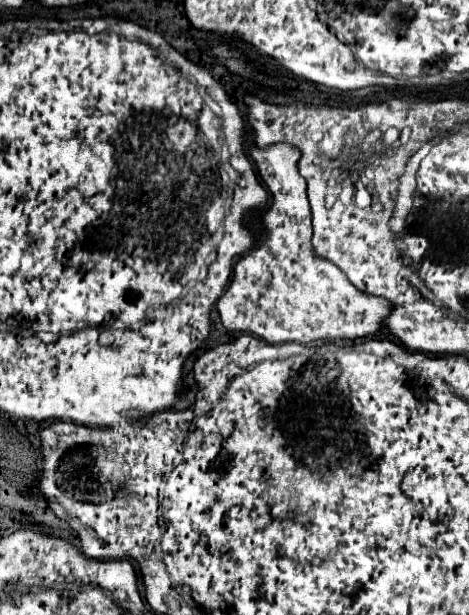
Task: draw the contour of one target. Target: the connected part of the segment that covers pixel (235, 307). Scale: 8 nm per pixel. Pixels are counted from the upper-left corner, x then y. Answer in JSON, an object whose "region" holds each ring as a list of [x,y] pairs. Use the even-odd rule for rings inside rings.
{"region":[[[278,142],[268,148],[250,146],[250,156],[256,162],[256,170],[270,190],[270,204],[258,214],[260,226],[264,228],[254,248],[244,254],[232,268],[232,278],[226,292],[218,298],[216,310],[220,322],[230,332],[252,332],[270,344],[298,342],[310,344],[316,340],[356,340],[382,330],[394,310],[394,306],[380,296],[372,296],[354,288],[345,274],[332,262],[314,254],[312,246],[312,216],[306,196],[306,180],[298,174],[300,150],[288,142]]]}

